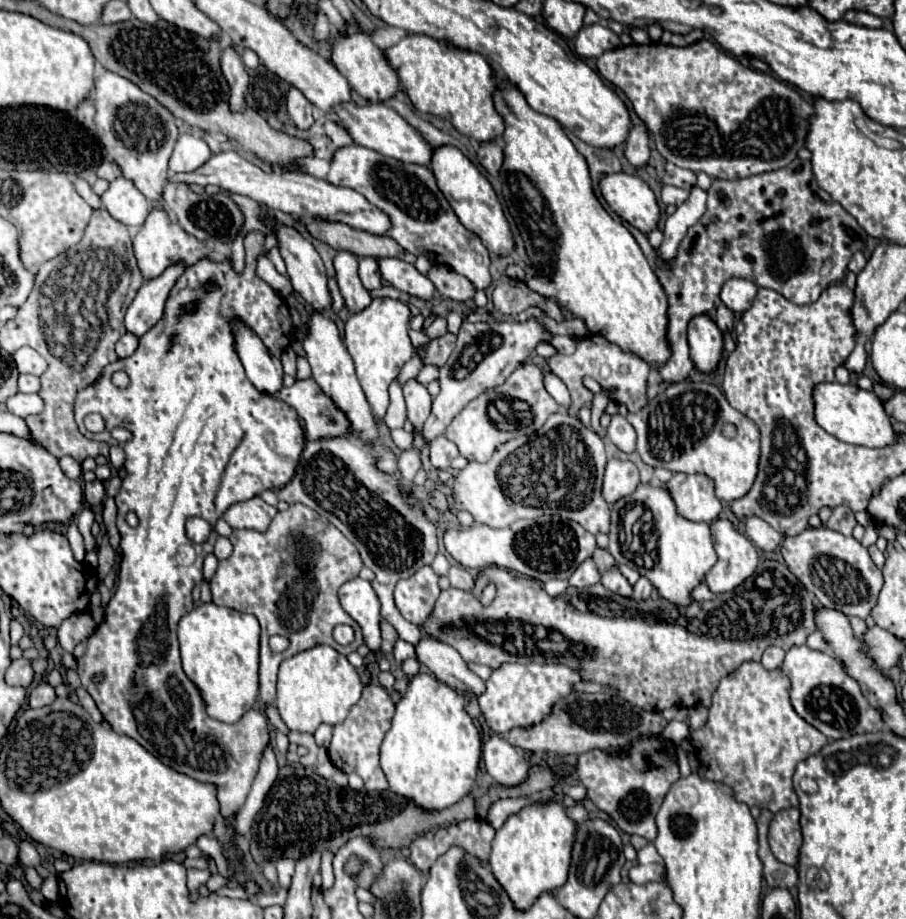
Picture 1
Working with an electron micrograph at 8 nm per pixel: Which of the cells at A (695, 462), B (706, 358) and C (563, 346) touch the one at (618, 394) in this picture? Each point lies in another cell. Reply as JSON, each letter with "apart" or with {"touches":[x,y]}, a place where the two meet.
{"A":{"touches":[640,408]},"B":"apart","C":{"touches":[568,353]}}

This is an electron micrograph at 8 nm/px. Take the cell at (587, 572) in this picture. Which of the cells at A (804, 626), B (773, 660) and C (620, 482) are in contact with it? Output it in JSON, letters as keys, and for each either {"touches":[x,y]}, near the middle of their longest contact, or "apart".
{"A":{"touches":[585,587]},"B":"apart","C":"apart"}

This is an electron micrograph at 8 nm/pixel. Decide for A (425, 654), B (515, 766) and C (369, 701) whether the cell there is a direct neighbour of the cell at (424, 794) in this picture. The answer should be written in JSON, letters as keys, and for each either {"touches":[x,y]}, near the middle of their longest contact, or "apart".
{"A":{"touches":[444,682]},"B":{"touches":[480,752]},"C":{"touches":[379,751]}}

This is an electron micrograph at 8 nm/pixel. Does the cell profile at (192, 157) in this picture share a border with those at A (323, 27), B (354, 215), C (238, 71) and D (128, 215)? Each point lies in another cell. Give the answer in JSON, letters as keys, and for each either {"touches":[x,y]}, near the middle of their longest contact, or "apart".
{"A":"apart","B":{"touches":[191,169]},"C":"apart","D":"apart"}

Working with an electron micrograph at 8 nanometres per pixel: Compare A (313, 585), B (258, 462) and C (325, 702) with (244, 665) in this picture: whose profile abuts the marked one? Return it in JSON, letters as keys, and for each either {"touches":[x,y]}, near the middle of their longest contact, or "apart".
{"A":{"touches":[258,640]},"B":{"touches":[195,683]},"C":"apart"}

